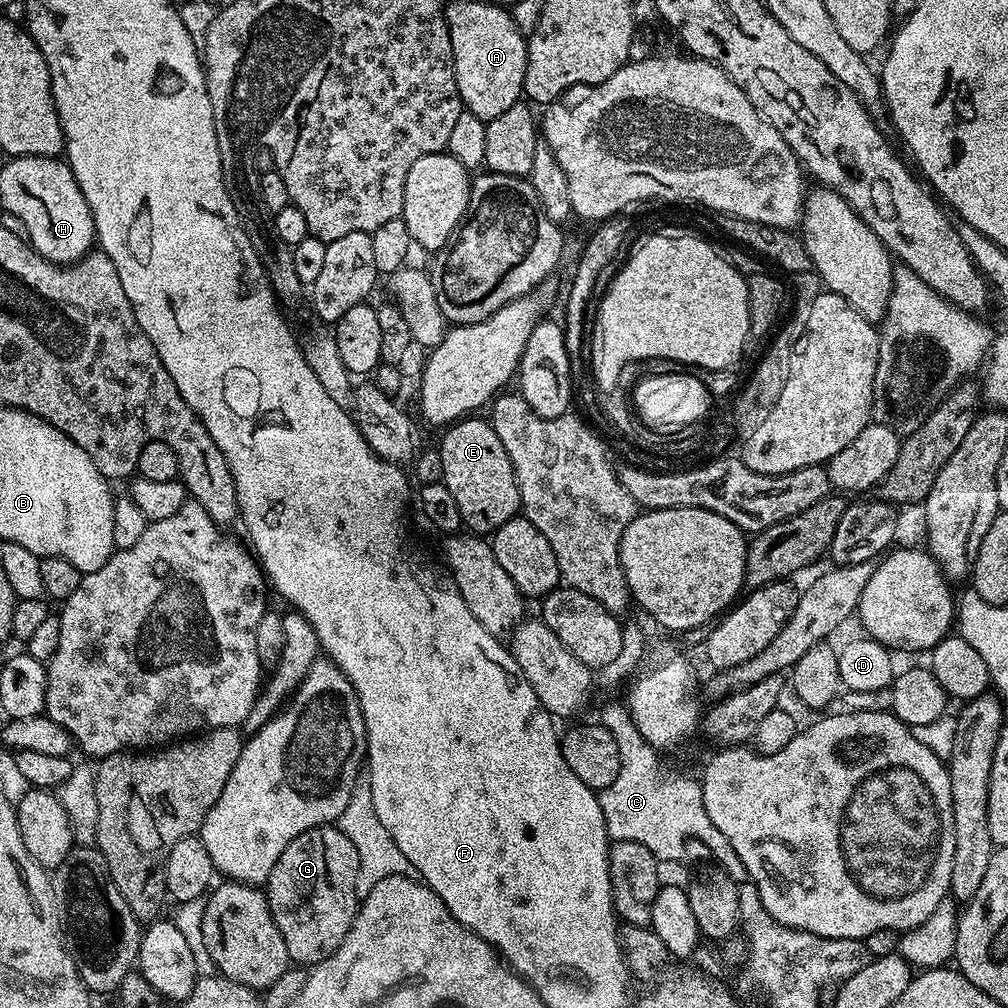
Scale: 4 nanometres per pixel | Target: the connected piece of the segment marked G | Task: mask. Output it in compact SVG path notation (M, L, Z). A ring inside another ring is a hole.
M336 826L306 830L282 850L282 858L278 858L274 870L270 870L266 895L270 914L282 934L282 942L286 942L293 965L319 966L338 950L356 916L359 869L354 842Z

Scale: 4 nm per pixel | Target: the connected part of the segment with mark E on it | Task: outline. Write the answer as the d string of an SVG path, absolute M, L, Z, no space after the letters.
M476 418L453 423L438 443L442 454L442 483L454 494L458 510L462 510L463 527L476 534L491 534L521 511L518 482L502 438L494 434L487 419L472 419Z

